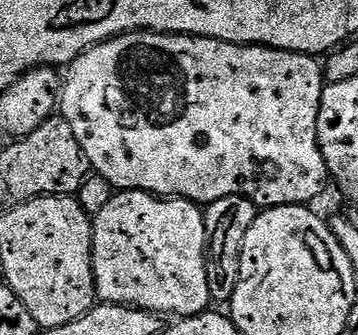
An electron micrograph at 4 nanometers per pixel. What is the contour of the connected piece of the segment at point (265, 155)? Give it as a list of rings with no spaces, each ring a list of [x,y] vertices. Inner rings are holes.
[[[128,31],[126,35],[117,35],[114,39],[87,49],[68,64],[63,75],[59,115],[67,121],[67,125],[71,125],[71,130],[75,132],[75,141],[83,145],[90,168],[117,191],[147,191],[150,195],[187,199],[198,205],[208,205],[223,197],[242,195],[259,209],[296,207],[312,204],[312,199],[317,199],[324,193],[325,179],[330,178],[317,140],[319,105],[326,86],[322,64],[312,55],[301,55],[297,51],[276,51],[273,47],[259,47],[248,43],[228,43],[202,35],[162,35],[160,31]]]

